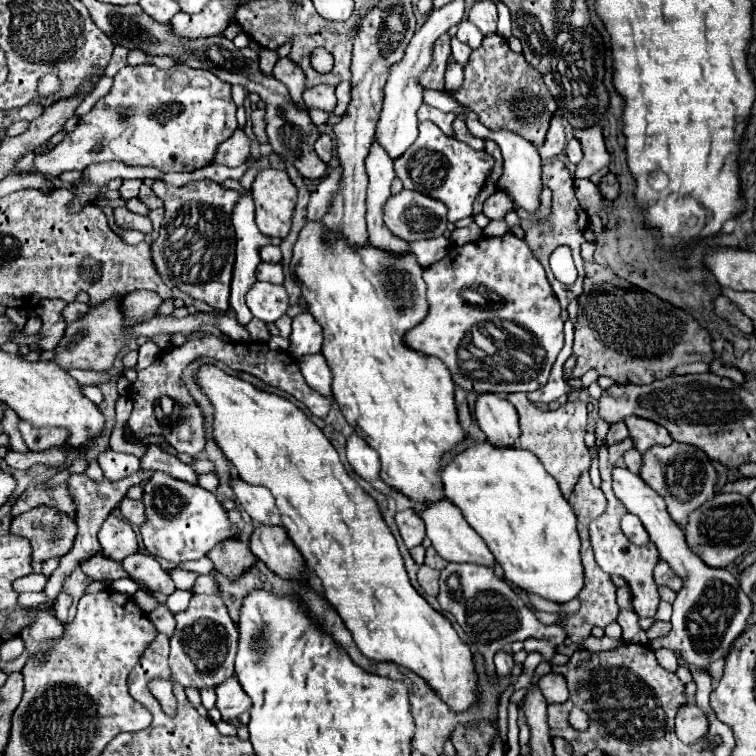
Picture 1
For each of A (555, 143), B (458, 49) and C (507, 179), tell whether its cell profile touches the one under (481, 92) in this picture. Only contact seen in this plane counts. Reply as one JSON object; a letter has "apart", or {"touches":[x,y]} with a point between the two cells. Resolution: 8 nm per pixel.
{"A":{"touches":[546,133]},"B":{"touches":[468,57]},"C":{"touches":[516,134]}}

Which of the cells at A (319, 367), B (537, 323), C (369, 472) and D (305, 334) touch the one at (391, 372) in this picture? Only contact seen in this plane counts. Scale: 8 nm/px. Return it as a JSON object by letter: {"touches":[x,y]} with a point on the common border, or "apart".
{"A":{"touches":[331,373]},"B":{"touches":[418,323]},"C":{"touches":[373,449]},"D":{"touches":[319,325]}}

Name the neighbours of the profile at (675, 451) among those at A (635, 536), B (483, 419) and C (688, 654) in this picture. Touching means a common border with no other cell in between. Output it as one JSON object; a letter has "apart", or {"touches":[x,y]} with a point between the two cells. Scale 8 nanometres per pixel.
{"A":"apart","B":"apart","C":{"touches":[662,498]}}

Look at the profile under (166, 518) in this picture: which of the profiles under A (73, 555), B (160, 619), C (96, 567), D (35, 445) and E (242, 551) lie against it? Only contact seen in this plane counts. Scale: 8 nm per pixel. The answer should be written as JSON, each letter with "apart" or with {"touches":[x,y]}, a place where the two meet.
{"A":{"touches":[149,478]},"B":"apart","C":"apart","D":"apart","E":{"touches":[219,543]}}

